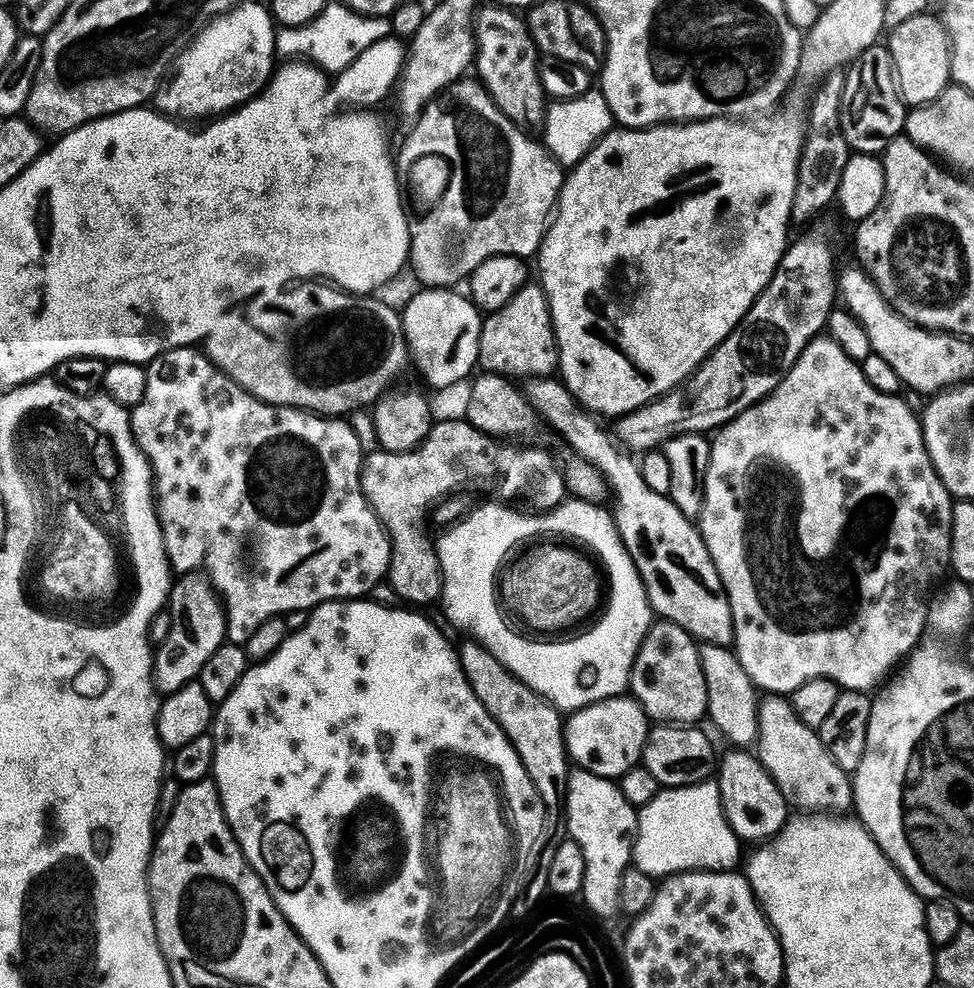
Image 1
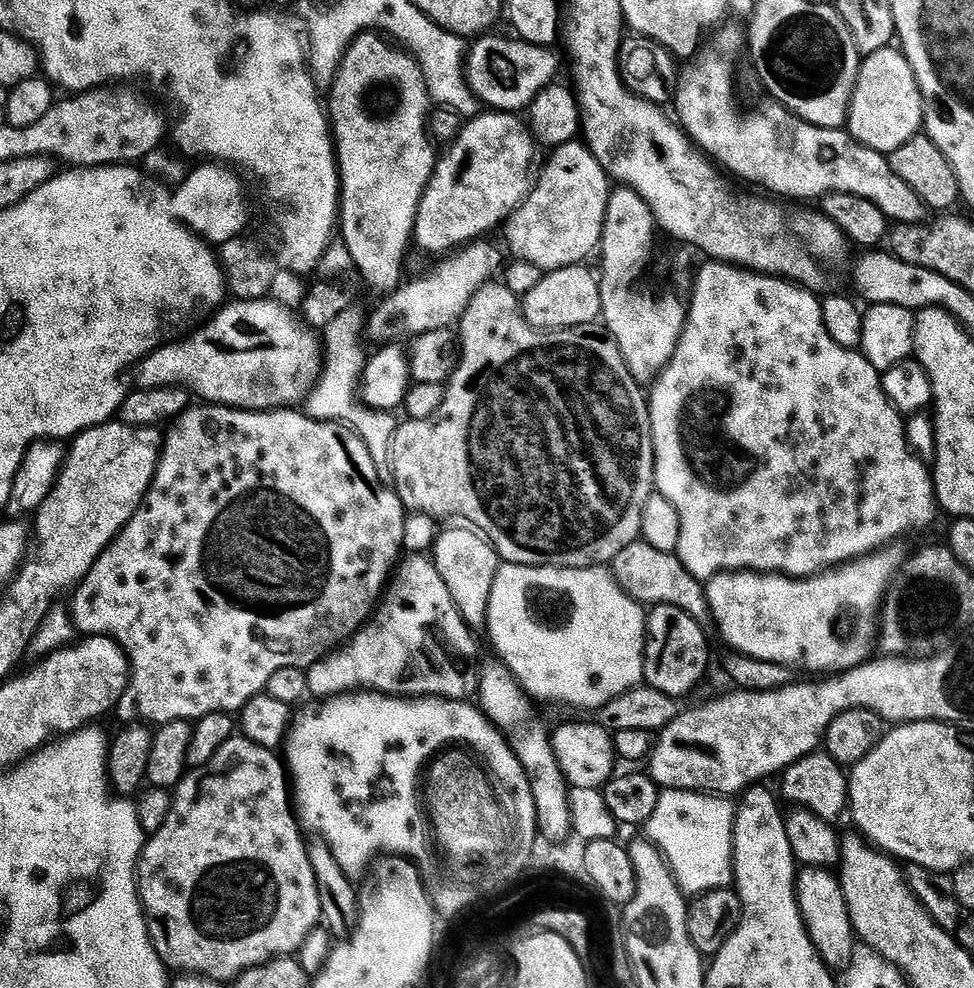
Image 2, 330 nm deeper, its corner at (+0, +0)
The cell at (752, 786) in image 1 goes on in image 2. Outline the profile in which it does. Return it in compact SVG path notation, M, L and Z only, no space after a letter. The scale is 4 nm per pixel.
M805 867L796 878L796 897L800 917L804 920L818 954L829 968L839 969L851 960L854 951L852 923L839 879L825 867Z

